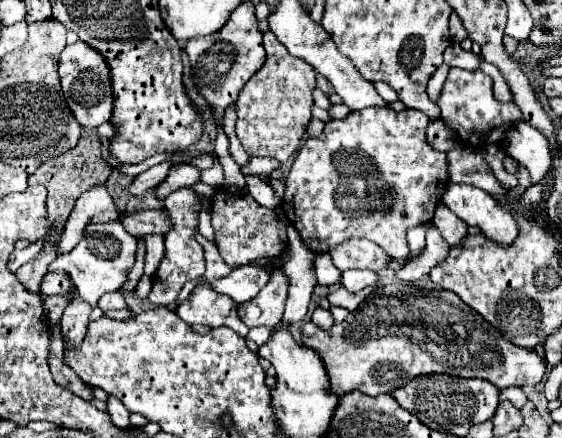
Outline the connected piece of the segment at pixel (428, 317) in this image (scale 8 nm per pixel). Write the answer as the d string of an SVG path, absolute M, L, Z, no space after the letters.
M410 283L378 287L356 311L330 329L306 323L302 339L306 347L322 355L336 395L358 389L376 397L380 393L392 393L414 377L428 373L480 377L500 389L510 385L524 387L536 385L546 369L546 363L536 351L506 341L454 291L422 289Z

